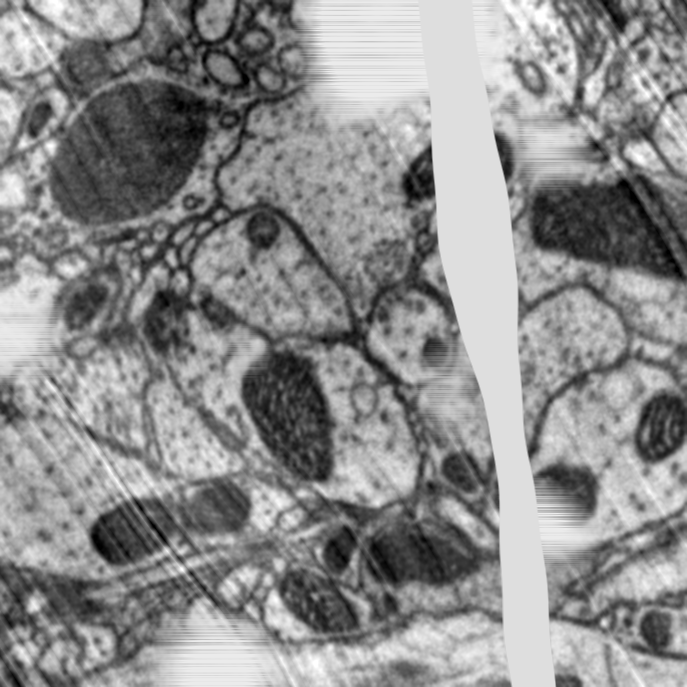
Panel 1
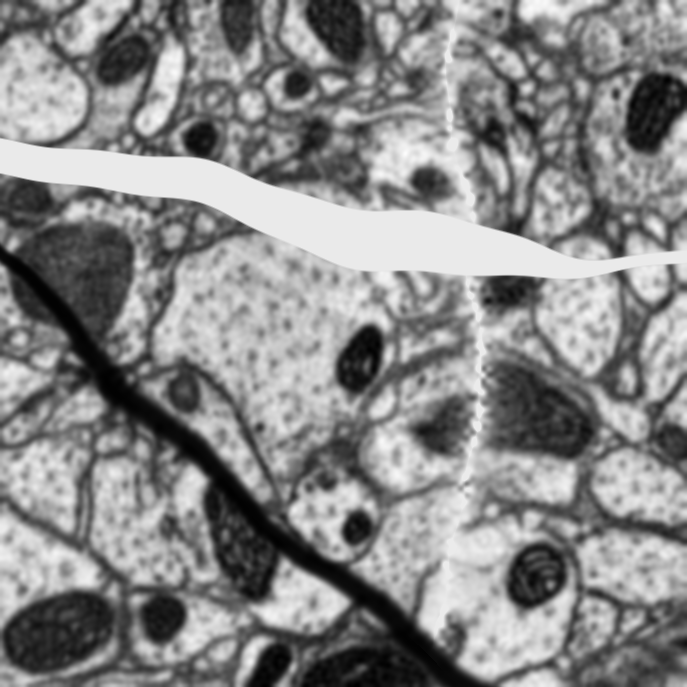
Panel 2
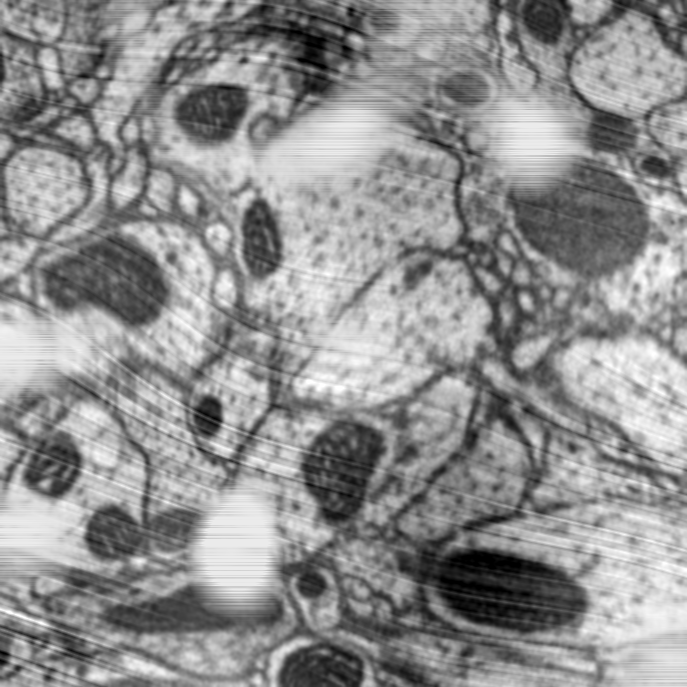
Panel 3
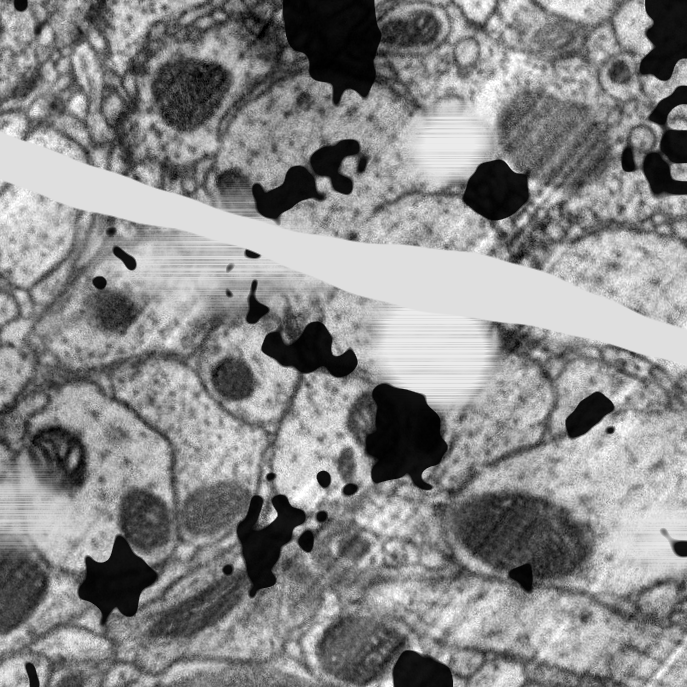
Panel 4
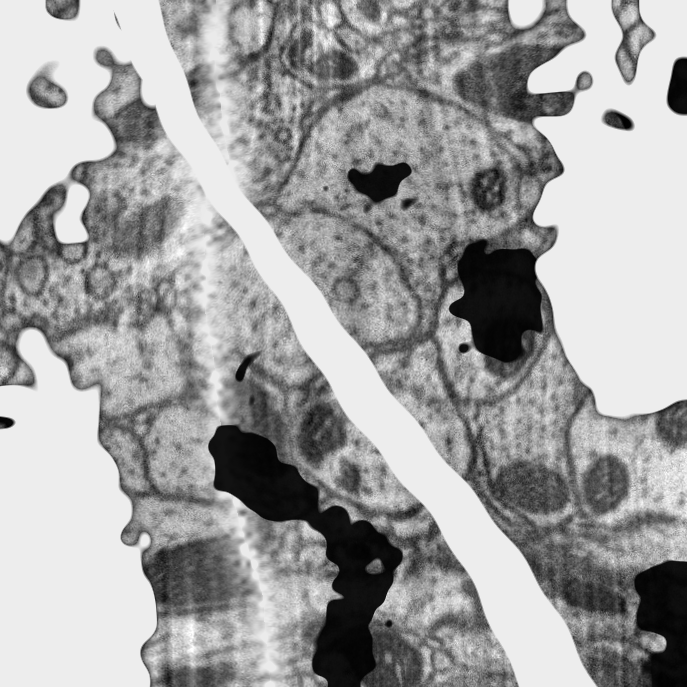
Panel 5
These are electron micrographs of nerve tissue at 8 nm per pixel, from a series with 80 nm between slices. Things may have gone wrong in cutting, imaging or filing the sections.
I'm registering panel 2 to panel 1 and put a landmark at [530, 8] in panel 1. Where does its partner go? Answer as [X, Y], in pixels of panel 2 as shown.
[432, 142]

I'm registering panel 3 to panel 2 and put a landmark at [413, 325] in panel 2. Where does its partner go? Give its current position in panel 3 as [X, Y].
[217, 199]

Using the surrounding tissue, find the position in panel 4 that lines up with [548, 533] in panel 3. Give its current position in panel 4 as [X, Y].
[571, 464]

